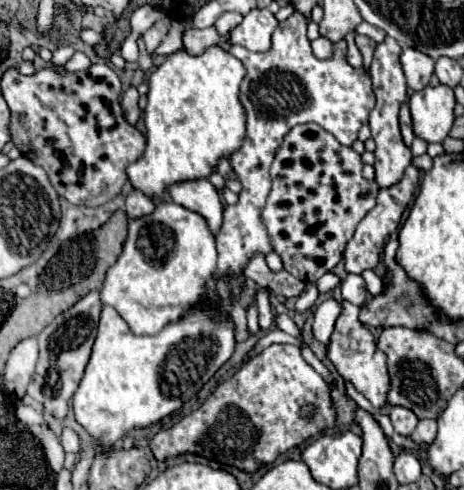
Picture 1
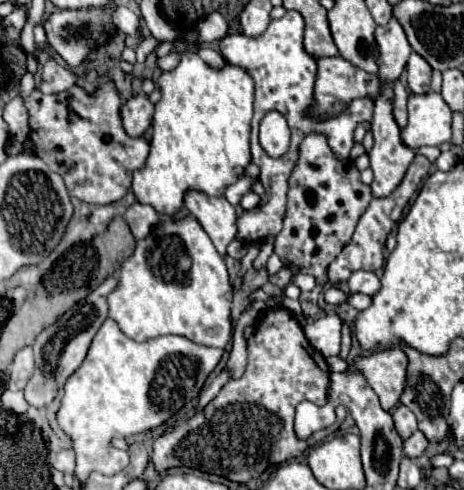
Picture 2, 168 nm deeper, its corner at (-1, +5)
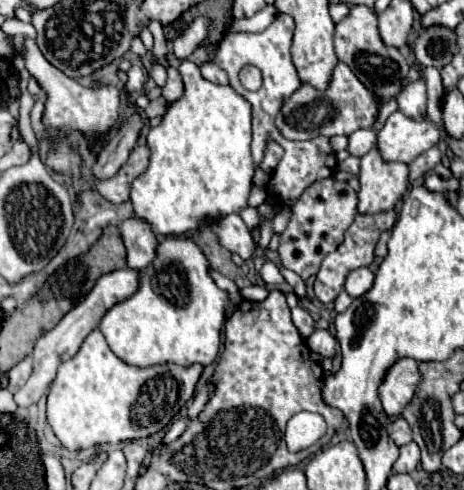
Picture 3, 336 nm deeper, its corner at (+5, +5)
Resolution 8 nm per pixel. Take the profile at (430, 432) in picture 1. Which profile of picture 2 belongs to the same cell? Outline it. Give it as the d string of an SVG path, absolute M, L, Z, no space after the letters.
M415 432L411 438L407 438L405 440L405 444L403 444L403 452L405 452L405 456L407 458L419 458L419 456L423 456L425 454L425 450L427 450L427 446L429 446L429 442L427 442L427 438L425 438L425 434L423 432Z

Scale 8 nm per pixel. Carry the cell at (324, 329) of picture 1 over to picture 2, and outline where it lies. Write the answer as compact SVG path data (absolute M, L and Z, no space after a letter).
M327 314L315 320L311 326L305 326L305 336L315 350L325 358L337 356L341 348L341 318L337 314Z

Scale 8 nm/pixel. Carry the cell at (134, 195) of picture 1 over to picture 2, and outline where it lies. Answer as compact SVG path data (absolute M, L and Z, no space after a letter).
M139 202L129 206L123 218L129 224L131 234L137 240L147 238L147 234L151 234L151 226L157 226L157 222L159 222L159 214L155 212L155 208L147 206L147 204L139 204Z

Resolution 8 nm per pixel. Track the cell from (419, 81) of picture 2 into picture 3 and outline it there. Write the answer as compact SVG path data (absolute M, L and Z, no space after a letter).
M419 78L415 82L411 82L397 98L399 102L399 110L403 114L409 114L411 118L421 118L425 114L425 106L427 106L427 98L425 98L425 82Z

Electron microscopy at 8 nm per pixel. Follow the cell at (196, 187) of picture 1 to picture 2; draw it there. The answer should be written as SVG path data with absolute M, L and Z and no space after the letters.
M189 192L185 196L185 206L209 234L217 252L225 254L227 244L233 242L237 234L237 210L225 198L207 196L201 192Z

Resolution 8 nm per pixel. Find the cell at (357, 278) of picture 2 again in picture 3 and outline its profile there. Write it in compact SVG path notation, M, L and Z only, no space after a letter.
M357 268L347 276L345 292L351 298L359 298L373 286L373 282L375 282L375 274L369 268Z

